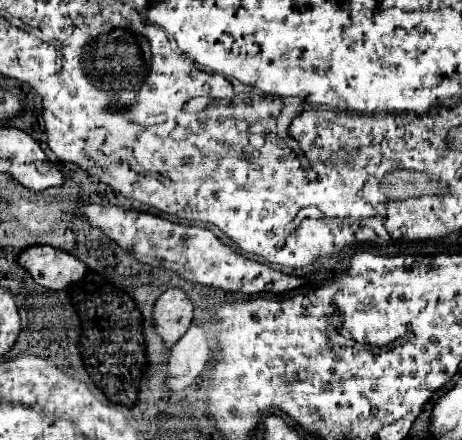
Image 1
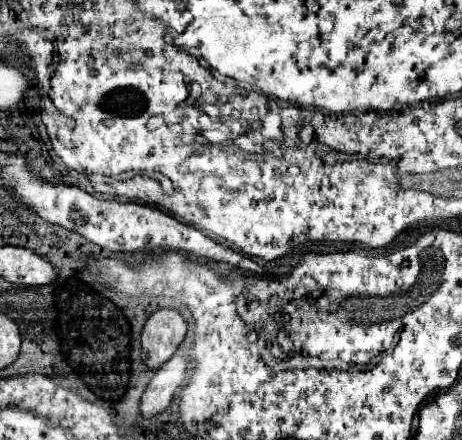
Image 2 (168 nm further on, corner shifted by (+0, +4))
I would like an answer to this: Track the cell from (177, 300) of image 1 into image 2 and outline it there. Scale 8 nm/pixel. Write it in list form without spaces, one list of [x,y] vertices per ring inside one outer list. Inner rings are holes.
[[[158,309],[146,321],[142,329],[142,361],[150,369],[158,369],[164,361],[168,361],[182,339],[186,337],[188,325],[186,319],[174,309]]]

